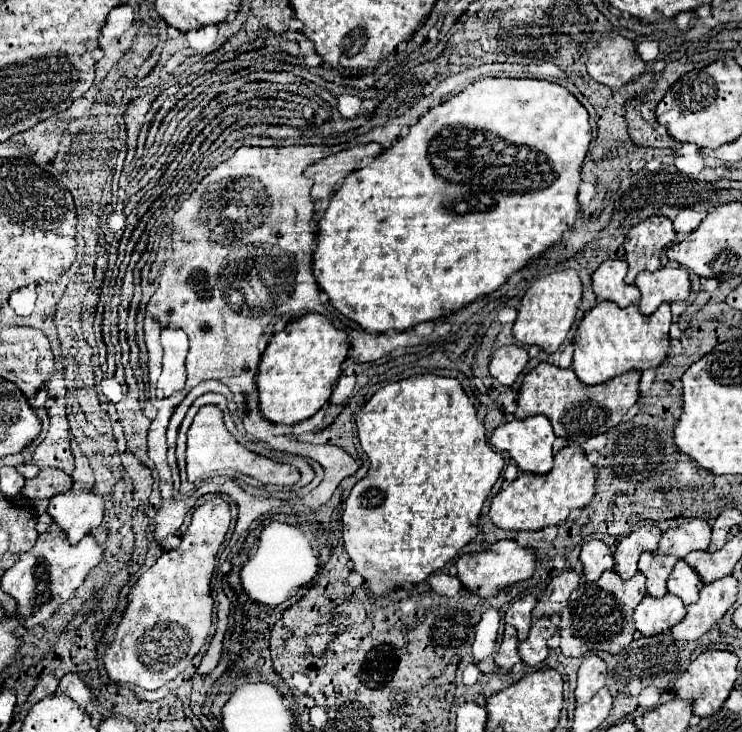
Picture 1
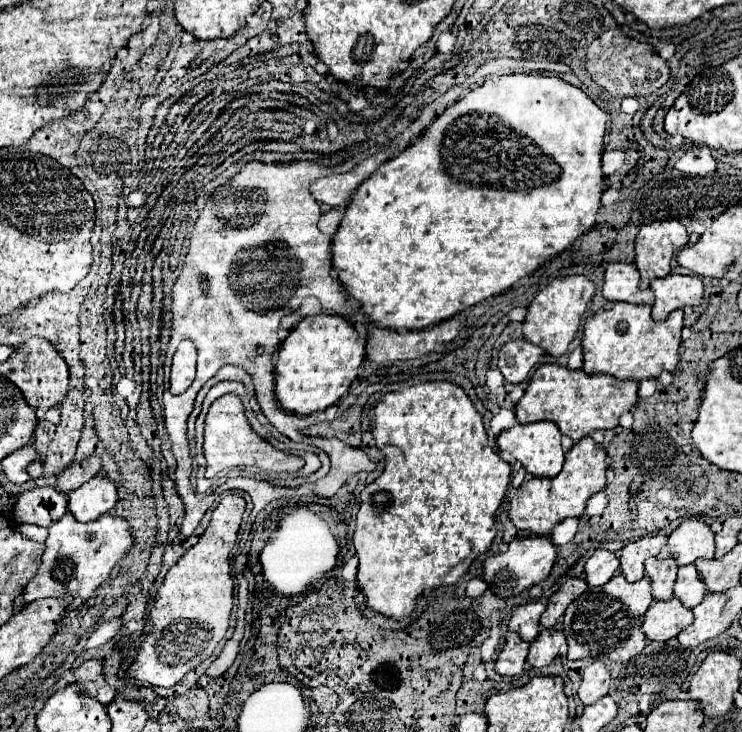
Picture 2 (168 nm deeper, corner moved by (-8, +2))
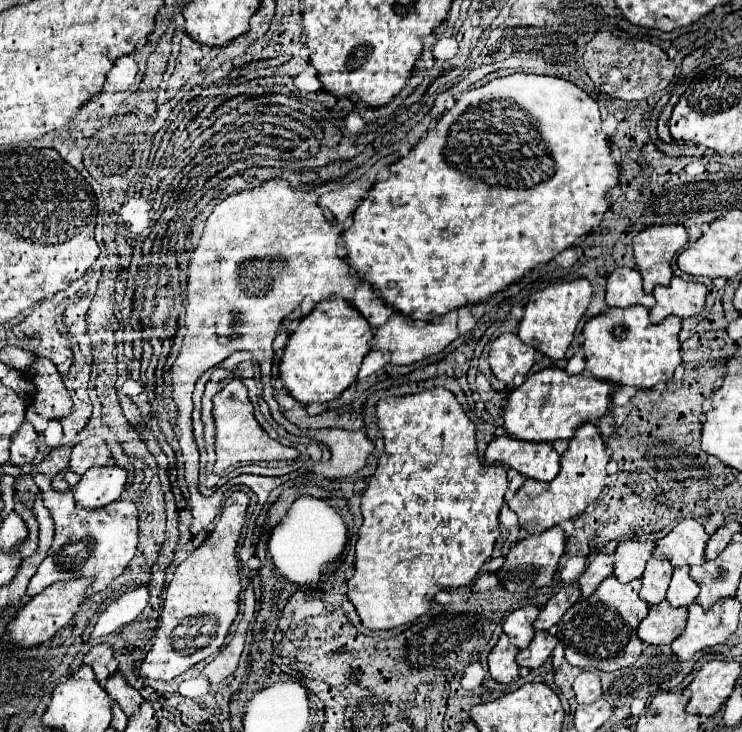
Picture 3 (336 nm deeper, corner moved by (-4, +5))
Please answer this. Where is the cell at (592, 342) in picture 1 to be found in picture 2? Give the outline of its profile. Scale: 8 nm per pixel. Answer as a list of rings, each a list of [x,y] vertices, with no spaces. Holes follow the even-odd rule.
[[[613,303],[609,309],[603,309],[589,317],[583,327],[583,369],[587,373],[605,373],[617,379],[649,379],[659,377],[663,371],[675,371],[679,363],[681,347],[681,329],[683,329],[683,311],[673,311],[665,321],[653,321],[651,305],[633,305],[633,303]]]

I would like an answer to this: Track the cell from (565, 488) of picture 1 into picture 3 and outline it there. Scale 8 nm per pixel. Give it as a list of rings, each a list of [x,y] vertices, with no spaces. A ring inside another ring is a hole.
[[[583,422],[573,438],[569,440],[569,448],[561,456],[561,472],[551,482],[537,482],[527,478],[517,494],[507,502],[509,508],[519,516],[519,526],[529,534],[541,534],[563,520],[575,518],[585,512],[585,508],[595,502],[605,488],[607,478],[607,462],[609,456],[605,452],[605,444],[593,422]]]

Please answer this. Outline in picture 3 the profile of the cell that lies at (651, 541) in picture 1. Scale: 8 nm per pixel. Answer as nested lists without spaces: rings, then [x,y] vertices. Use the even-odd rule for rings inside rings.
[[[639,540],[619,542],[615,550],[613,576],[619,582],[631,582],[635,578],[641,578],[645,570],[645,562],[651,558],[653,548],[655,548],[655,542],[639,542]]]

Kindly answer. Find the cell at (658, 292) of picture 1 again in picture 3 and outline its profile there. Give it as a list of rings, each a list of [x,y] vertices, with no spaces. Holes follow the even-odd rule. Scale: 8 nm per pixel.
[[[673,278],[671,286],[657,286],[653,290],[657,304],[651,308],[651,322],[659,324],[667,316],[691,318],[703,312],[707,288],[697,282]]]

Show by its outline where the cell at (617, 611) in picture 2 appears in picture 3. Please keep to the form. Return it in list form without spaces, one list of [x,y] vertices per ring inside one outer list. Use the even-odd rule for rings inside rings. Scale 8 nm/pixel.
[[[609,576],[597,586],[591,600],[579,600],[579,604],[573,604],[563,614],[561,622],[557,624],[557,638],[565,648],[565,658],[569,664],[579,666],[579,668],[589,668],[589,670],[617,672],[621,668],[631,666],[641,656],[643,642],[637,636],[637,626],[647,616],[649,606],[647,606],[647,602],[643,602],[639,598],[639,588],[641,588],[641,580],[633,580],[633,582],[623,584],[615,576]]]

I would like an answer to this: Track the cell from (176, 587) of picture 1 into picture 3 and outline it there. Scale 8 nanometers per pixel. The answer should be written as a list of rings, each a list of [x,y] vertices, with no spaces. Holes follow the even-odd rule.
[[[233,492],[225,504],[223,514],[209,534],[209,538],[177,566],[175,578],[165,592],[165,604],[155,636],[155,644],[141,664],[141,676],[153,680],[171,680],[187,668],[213,656],[225,642],[229,626],[239,614],[239,558],[237,544],[245,522],[249,496]]]

